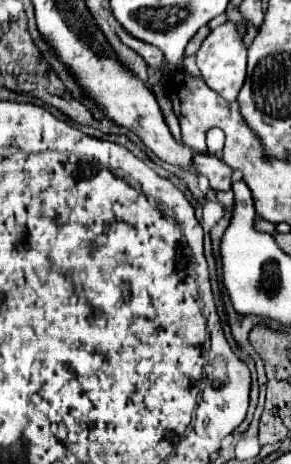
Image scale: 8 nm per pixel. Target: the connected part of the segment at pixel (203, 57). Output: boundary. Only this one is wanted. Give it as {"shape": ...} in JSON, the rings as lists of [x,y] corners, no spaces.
{"shape":[[[227,22],[221,28],[211,30],[211,34],[203,40],[201,48],[195,54],[197,66],[201,70],[201,76],[205,84],[215,90],[225,100],[237,100],[237,94],[245,82],[245,68],[247,68],[247,46],[243,44],[243,34],[239,34],[237,26]]]}

